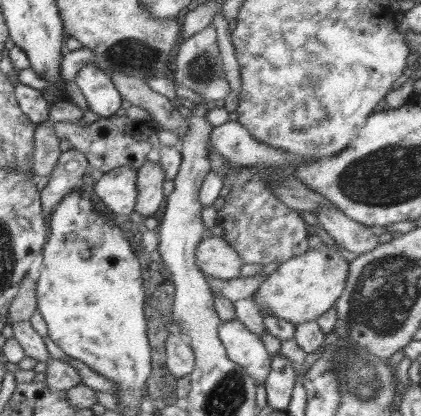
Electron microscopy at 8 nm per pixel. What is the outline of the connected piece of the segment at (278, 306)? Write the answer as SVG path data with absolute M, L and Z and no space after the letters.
M309 248L302 255L282 262L250 299L257 303L261 313L277 315L296 326L316 320L334 306L344 293L348 275L349 263L342 254L330 248Z

